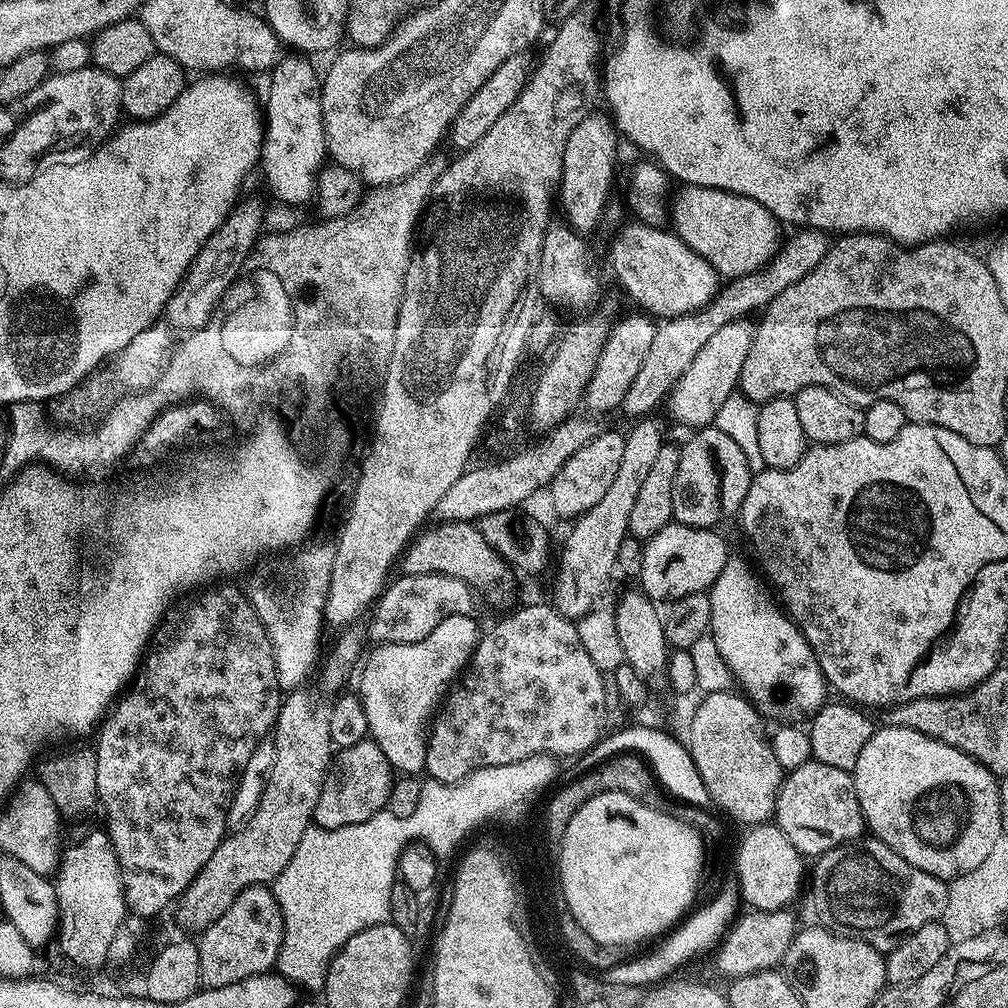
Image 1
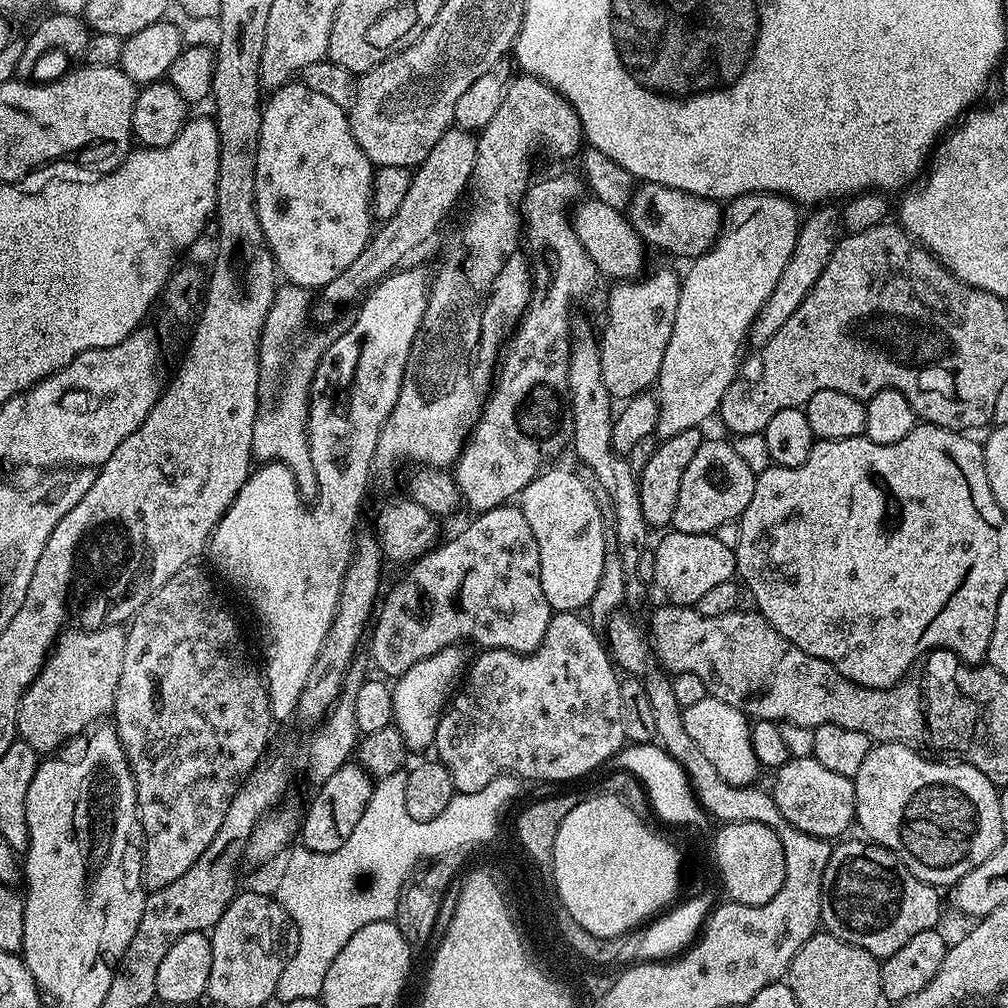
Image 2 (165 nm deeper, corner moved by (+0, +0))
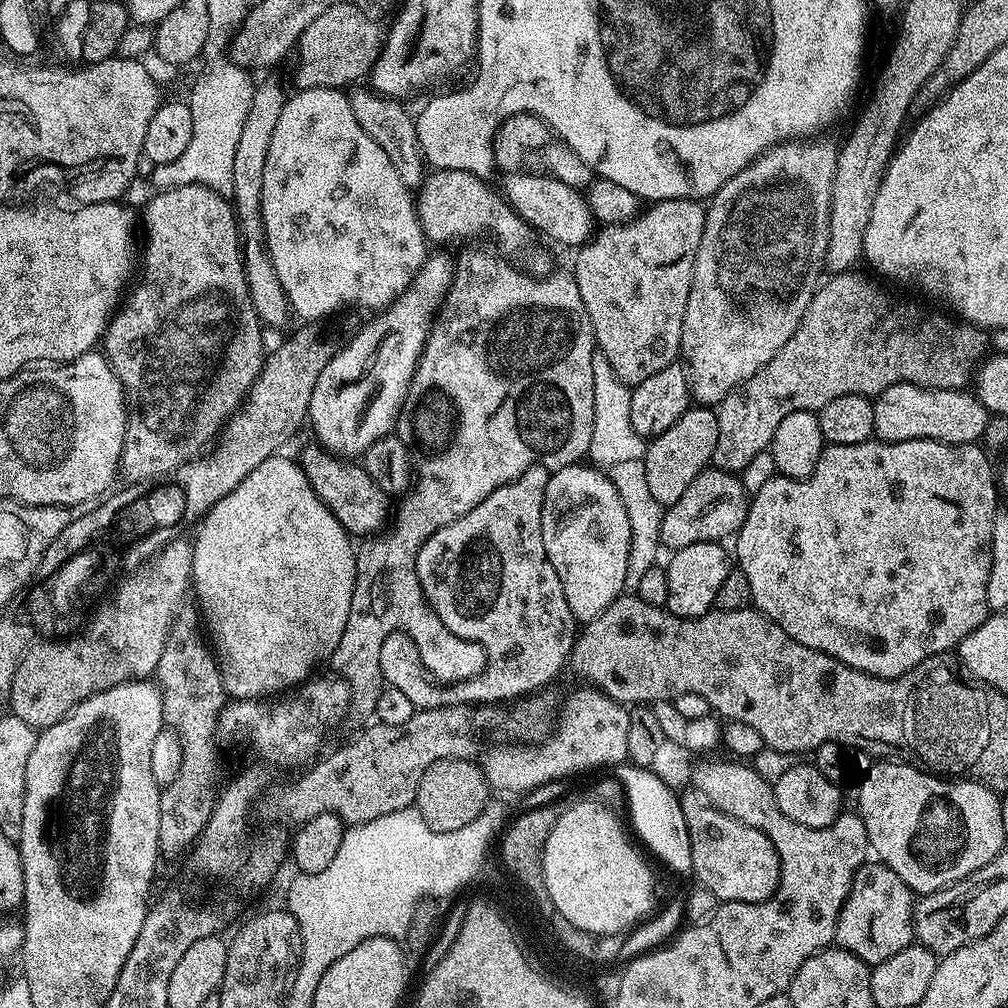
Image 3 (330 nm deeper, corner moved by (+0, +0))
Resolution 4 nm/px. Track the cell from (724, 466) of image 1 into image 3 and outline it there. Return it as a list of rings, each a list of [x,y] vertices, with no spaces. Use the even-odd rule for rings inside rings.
[[[709,466],[698,474],[698,478],[694,478],[694,482],[690,482],[690,486],[686,486],[686,494],[682,494],[682,498],[678,498],[676,504],[667,505],[662,530],[660,531],[661,545],[665,549],[675,550],[686,546],[694,546],[698,542],[727,541],[727,536],[728,539],[735,537],[736,533],[740,531],[742,522],[748,513],[749,503],[749,493],[745,492],[744,483],[741,482],[737,473],[724,472],[720,468]]]

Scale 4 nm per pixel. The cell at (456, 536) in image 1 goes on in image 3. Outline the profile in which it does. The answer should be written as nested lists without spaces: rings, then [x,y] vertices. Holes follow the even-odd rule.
[[[319,446],[306,449],[298,456],[298,463],[306,474],[308,484],[319,494],[322,503],[338,518],[338,522],[347,530],[349,536],[372,538],[389,523],[390,496],[379,488],[378,483],[374,482],[359,463],[331,455]]]

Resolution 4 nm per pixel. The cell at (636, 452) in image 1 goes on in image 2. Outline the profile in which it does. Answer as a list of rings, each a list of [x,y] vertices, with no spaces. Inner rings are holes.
[[[747,192],[734,197],[733,200],[727,201],[726,207],[723,209],[720,233],[716,241],[710,246],[710,250],[706,250],[700,256],[695,257],[689,263],[692,265],[689,266],[688,273],[683,273],[680,281],[678,314],[674,314],[674,330],[670,330],[670,342],[666,342],[666,354],[662,354],[662,366],[655,383],[655,387],[660,388],[660,392],[658,391],[660,413],[658,414],[655,430],[655,435],[660,440],[668,440],[674,434],[682,434],[682,430],[700,428],[711,416],[713,419],[719,413],[722,394],[726,394],[726,390],[732,385],[732,381],[737,379],[736,367],[740,364],[740,351],[746,348],[748,331],[752,329],[756,315],[762,310],[766,298],[770,298],[770,294],[774,294],[774,286],[778,286],[778,278],[782,278],[782,270],[786,270],[786,262],[790,262],[790,258],[794,254],[794,246],[802,223],[801,213],[798,214],[796,211],[798,211],[797,205],[789,200],[787,196],[780,196],[777,192]]]

